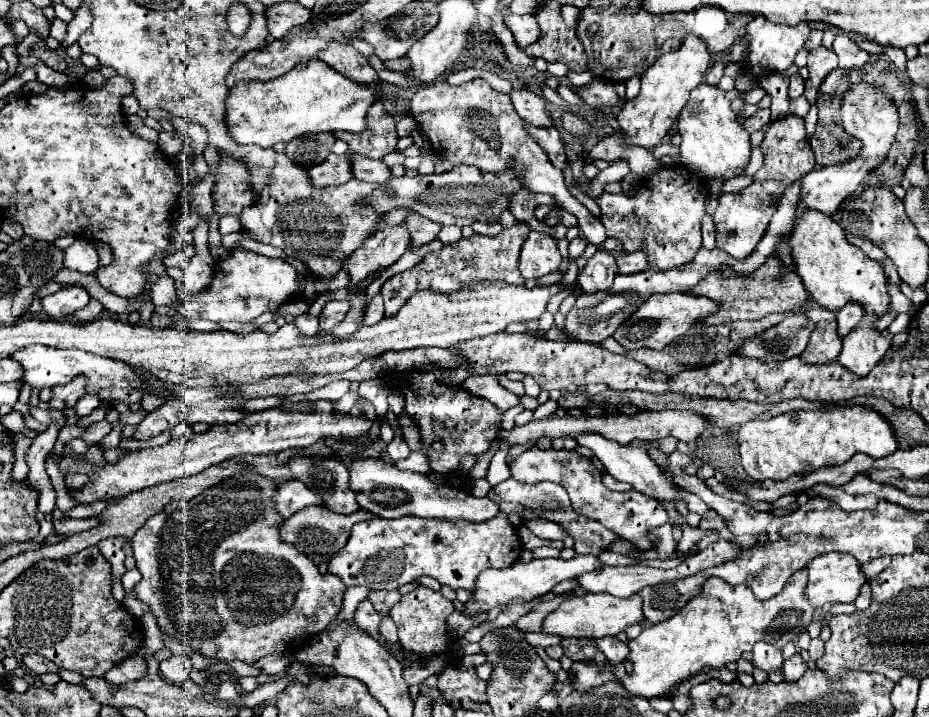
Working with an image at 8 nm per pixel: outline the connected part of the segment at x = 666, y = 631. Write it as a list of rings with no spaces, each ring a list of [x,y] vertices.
[[[798,570],[792,578],[788,578],[784,590],[776,594],[770,600],[756,600],[752,590],[746,586],[728,586],[722,584],[720,578],[710,578],[704,584],[702,596],[690,600],[682,612],[674,614],[670,620],[664,620],[662,624],[654,624],[650,628],[644,628],[642,634],[634,640],[628,640],[628,660],[632,664],[632,672],[626,672],[624,664],[596,664],[592,662],[574,662],[568,670],[568,680],[566,684],[572,684],[576,692],[592,692],[594,688],[606,684],[606,682],[620,682],[630,694],[644,696],[644,698],[654,698],[670,692],[670,688],[694,674],[704,672],[704,668],[722,668],[728,662],[736,662],[742,652],[752,650],[752,646],[758,640],[766,640],[774,644],[776,648],[784,648],[784,644],[798,640],[798,636],[806,630],[806,626],[814,620],[814,608],[810,608],[810,602],[802,596],[802,588],[806,586],[806,570]]]

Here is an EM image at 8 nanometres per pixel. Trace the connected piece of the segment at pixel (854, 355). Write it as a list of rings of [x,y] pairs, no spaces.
[[[866,314],[860,324],[842,338],[842,352],[838,362],[856,376],[866,376],[890,348],[890,340],[878,334],[874,322],[876,316]]]

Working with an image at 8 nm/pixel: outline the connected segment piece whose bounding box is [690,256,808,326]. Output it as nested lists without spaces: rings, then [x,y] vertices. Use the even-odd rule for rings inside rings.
[[[768,256],[766,262],[750,274],[738,274],[730,268],[708,272],[692,290],[694,296],[706,296],[718,304],[718,312],[704,316],[698,324],[724,324],[734,320],[758,320],[774,312],[792,312],[800,310],[808,298],[802,280],[796,272],[786,272],[784,266],[774,258]]]

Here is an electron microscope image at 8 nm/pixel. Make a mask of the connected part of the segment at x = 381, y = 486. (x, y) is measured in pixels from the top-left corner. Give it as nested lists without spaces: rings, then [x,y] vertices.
[[[354,456],[350,462],[350,490],[354,492],[374,492],[374,490],[392,490],[398,502],[390,502],[388,506],[400,506],[404,508],[404,514],[414,514],[422,518],[446,518],[446,520],[466,520],[466,522],[484,522],[488,518],[494,518],[500,510],[498,506],[488,498],[476,498],[466,490],[458,490],[446,484],[436,484],[428,480],[424,474],[416,472],[402,472],[394,464],[378,458],[378,456]]]

